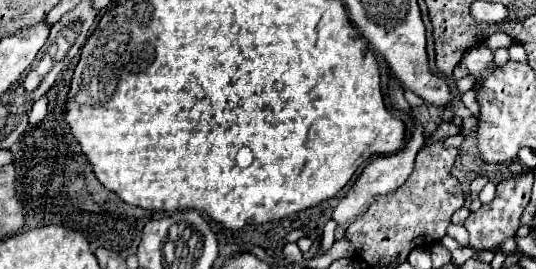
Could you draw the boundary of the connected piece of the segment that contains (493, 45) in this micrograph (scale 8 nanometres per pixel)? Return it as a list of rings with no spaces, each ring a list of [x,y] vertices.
[[[502,32],[490,34],[488,40],[486,40],[486,44],[488,44],[488,48],[490,48],[492,52],[496,52],[498,48],[510,48],[512,42],[514,42],[514,40],[512,40],[508,34],[502,34]]]

